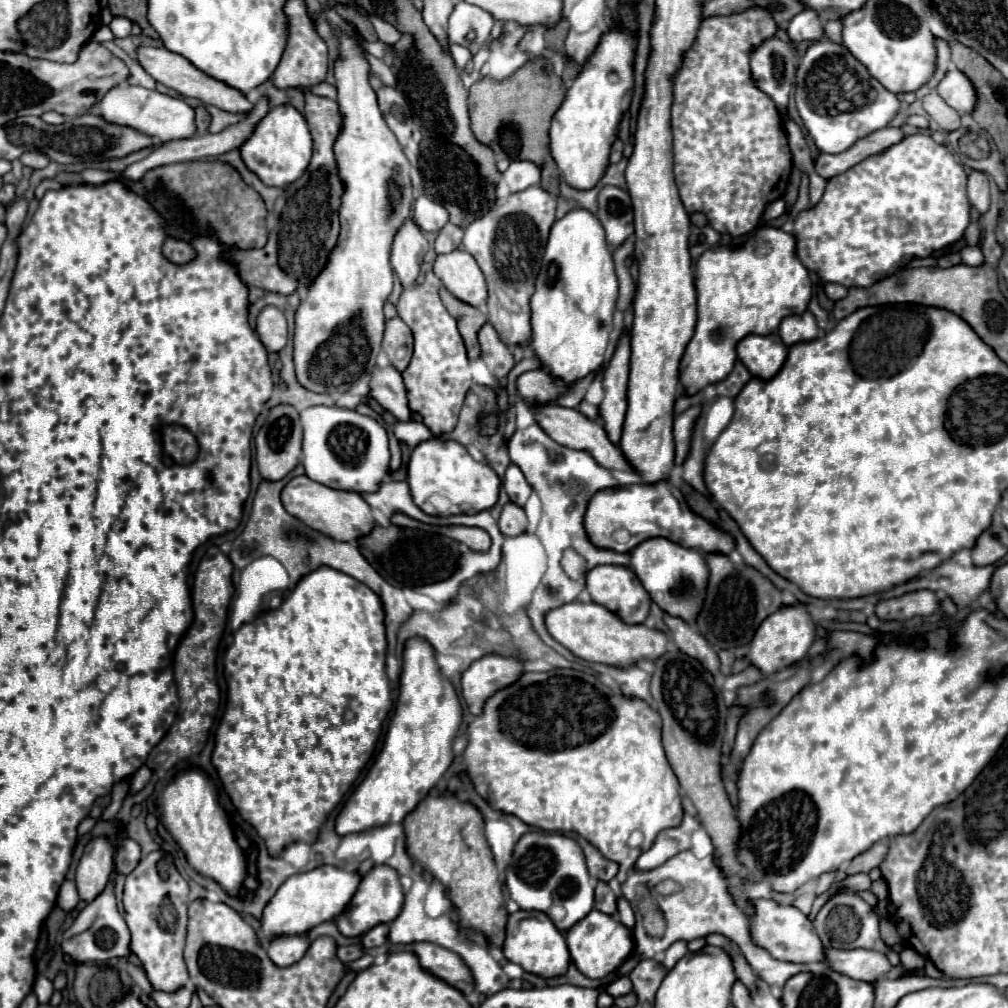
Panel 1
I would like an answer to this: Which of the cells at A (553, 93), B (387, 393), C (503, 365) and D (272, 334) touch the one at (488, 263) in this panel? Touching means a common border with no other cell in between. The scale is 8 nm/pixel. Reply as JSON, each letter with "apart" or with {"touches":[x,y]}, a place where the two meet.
{"A":{"touches":[547,191]},"B":"apart","C":{"touches":[499,335]},"D":"apart"}

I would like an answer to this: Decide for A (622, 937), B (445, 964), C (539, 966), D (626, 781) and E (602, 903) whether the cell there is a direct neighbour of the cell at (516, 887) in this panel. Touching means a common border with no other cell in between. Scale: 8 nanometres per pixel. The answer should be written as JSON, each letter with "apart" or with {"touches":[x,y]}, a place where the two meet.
{"A":{"touches":[582,918]},"B":"apart","C":{"touches":[535,910]},"D":{"touches":[552,832]},"E":{"touches":[594,895]}}

